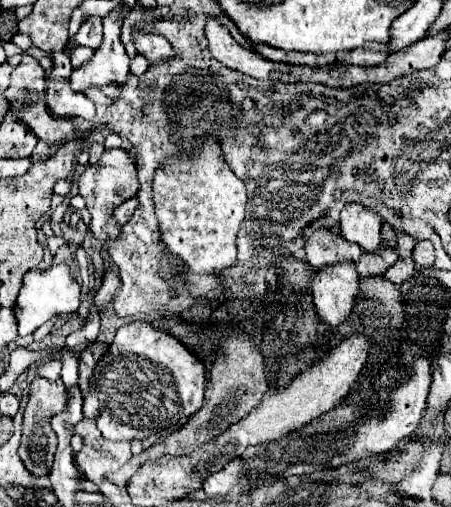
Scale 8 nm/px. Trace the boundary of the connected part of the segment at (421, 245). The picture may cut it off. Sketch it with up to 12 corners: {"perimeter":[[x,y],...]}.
{"perimeter":[[418,240],[412,252],[418,272],[434,264],[430,240]]}

